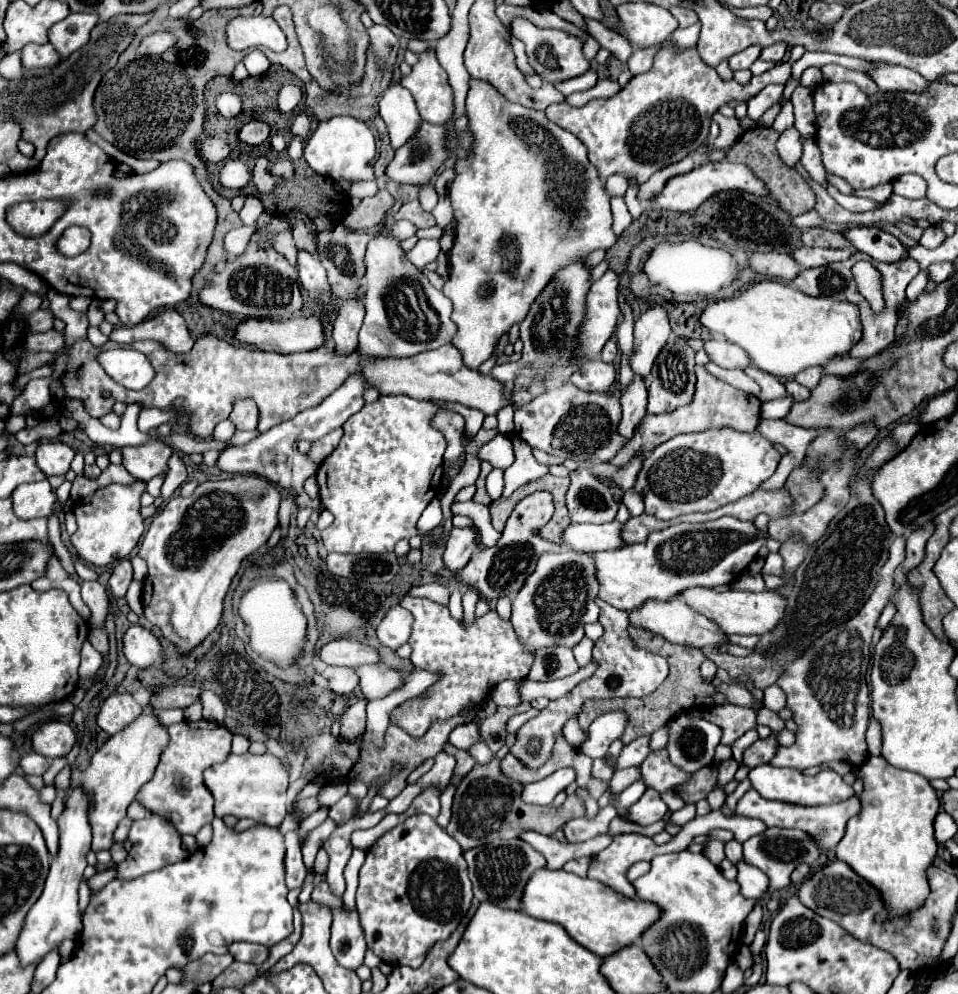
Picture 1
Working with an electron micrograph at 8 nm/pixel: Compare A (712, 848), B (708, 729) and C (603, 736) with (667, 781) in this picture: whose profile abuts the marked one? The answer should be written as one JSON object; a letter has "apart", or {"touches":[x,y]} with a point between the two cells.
{"A":"apart","B":{"touches":[674,763]},"C":"apart"}

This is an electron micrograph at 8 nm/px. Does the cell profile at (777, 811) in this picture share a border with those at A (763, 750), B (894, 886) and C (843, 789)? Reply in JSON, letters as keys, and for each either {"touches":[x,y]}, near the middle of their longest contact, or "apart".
{"A":"apart","B":{"touches":[850,818]},"C":{"touches":[798,804]}}

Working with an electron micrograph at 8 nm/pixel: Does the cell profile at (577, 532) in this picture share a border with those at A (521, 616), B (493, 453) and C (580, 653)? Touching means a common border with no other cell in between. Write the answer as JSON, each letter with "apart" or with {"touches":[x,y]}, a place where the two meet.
{"A":{"touches":[575,550]},"B":"apart","C":"apart"}

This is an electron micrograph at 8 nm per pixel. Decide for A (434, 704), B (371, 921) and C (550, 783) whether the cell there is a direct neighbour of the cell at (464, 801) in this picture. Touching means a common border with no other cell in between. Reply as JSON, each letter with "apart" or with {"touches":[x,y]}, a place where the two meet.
{"A":"apart","B":{"touches":[454,840]},"C":{"touches":[531,803]}}

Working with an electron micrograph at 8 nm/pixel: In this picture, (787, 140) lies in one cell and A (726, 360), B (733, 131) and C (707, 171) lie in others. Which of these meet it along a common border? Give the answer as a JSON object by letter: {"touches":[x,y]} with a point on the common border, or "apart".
{"A":"apart","B":"apart","C":"apart"}

